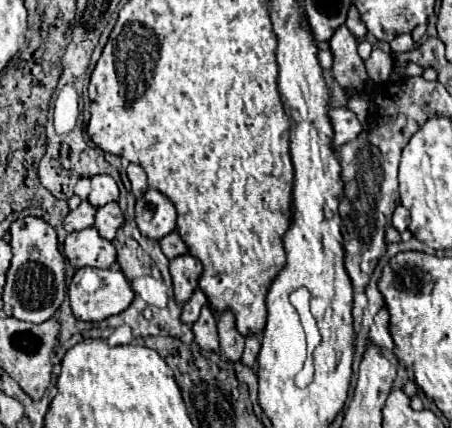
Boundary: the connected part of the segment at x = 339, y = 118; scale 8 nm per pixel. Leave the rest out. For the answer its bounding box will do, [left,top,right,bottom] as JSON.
[329,108,363,148]

